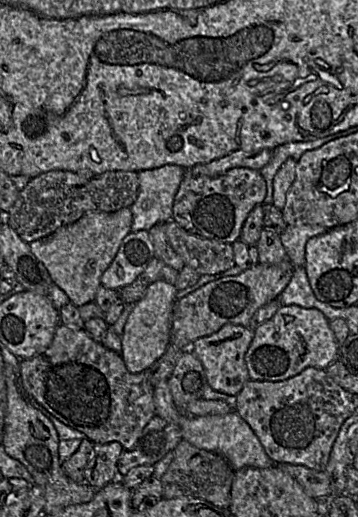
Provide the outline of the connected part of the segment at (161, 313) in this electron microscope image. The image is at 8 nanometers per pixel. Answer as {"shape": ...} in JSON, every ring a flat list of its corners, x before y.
{"shape":[[164,280,155,281,148,284,144,296,134,305,121,334,120,356,129,372,146,371,168,348,177,291,175,285]]}

